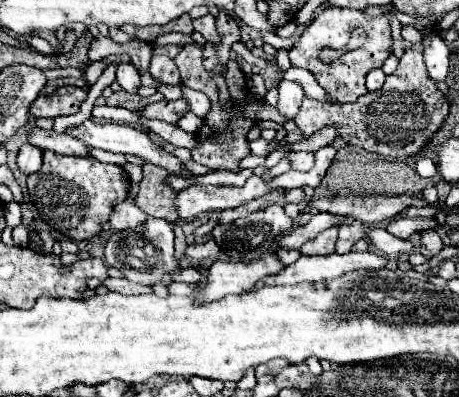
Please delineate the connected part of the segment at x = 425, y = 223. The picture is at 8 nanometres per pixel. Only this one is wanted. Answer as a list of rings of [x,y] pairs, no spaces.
[[[403,217],[403,219],[393,219],[389,223],[389,233],[399,237],[399,239],[409,239],[415,231],[421,231],[421,229],[432,229],[437,226],[437,220],[434,217],[431,218],[409,218]]]

